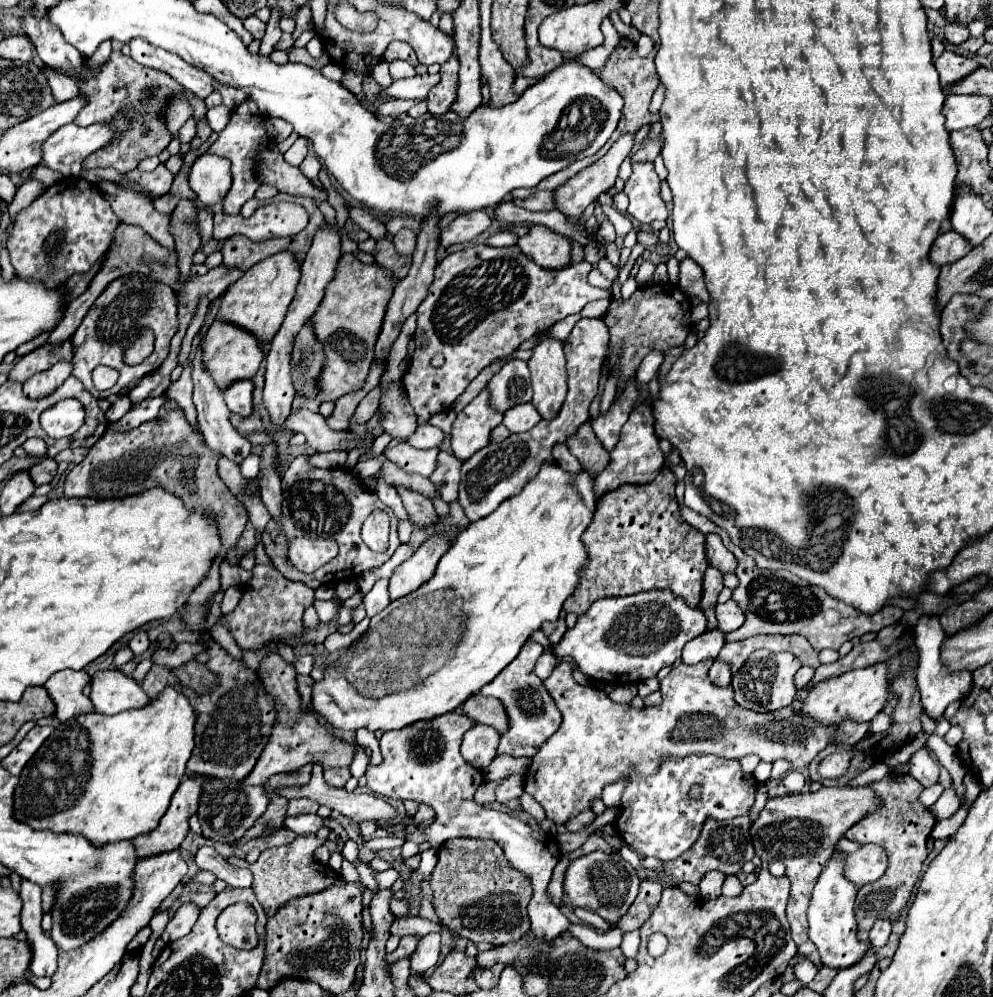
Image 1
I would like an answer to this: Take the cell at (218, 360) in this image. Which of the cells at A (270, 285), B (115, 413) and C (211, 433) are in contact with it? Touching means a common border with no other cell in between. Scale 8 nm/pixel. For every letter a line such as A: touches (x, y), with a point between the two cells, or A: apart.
A: touches (240, 328)
B: apart
C: touches (208, 372)

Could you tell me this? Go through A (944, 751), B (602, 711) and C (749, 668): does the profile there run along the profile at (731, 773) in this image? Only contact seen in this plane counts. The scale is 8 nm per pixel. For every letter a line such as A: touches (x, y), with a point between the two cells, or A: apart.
A: apart
B: touches (680, 757)
C: apart

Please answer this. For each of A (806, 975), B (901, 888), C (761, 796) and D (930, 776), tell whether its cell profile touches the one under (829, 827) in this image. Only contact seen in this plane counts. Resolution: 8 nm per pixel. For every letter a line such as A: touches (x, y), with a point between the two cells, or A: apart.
A: touches (811, 962)
B: touches (867, 813)
C: touches (762, 808)
D: apart

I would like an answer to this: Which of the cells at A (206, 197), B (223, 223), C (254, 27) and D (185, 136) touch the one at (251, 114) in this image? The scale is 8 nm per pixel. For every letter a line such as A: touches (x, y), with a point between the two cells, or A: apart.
A: touches (230, 170)
B: touches (230, 214)
C: apart
D: apart

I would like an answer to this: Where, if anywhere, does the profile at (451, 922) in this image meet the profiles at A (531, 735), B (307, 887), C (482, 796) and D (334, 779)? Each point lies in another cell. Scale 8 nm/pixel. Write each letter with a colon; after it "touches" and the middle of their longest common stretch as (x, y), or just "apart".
A: apart
B: apart
C: apart
D: apart

